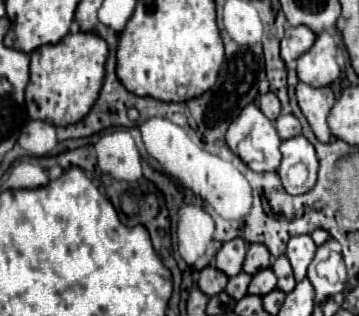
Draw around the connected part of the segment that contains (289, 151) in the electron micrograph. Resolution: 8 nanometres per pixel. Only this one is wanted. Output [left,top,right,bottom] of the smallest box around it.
[279,135,319,195]

